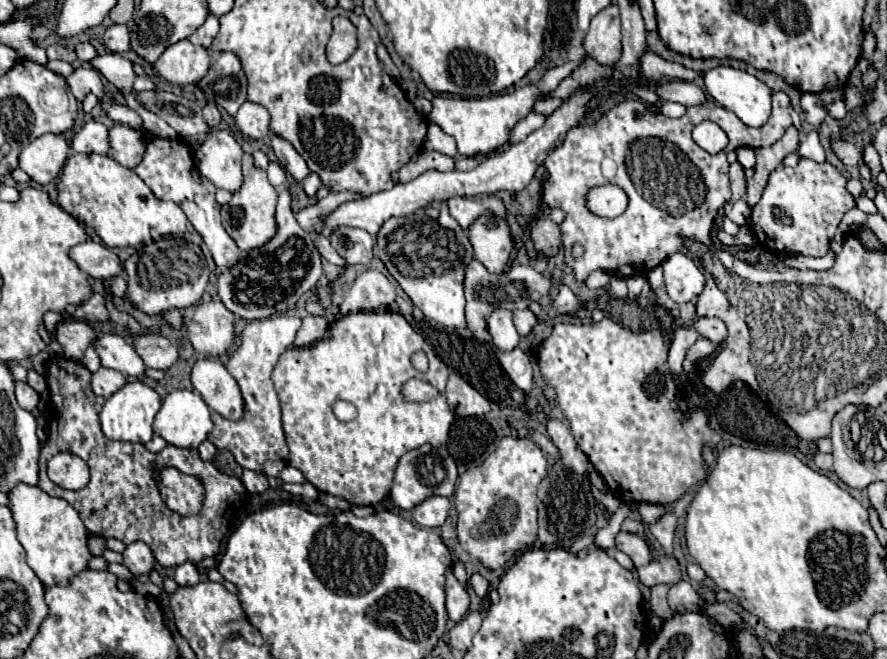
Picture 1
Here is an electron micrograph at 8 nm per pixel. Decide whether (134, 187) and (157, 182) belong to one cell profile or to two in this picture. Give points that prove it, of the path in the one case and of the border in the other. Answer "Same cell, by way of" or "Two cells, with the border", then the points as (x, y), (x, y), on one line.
Two cells, with the border (134, 169), (134, 172), (142, 178), (146, 186), (160, 200), (172, 201), (178, 204), (182, 208), (182, 212), (186, 214), (189, 223)

